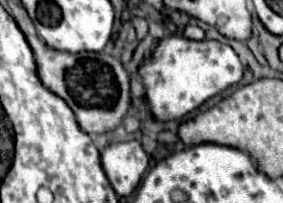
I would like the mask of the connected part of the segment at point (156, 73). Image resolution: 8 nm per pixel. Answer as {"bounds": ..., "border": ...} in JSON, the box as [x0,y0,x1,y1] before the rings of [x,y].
{"bounds":[139,34,243,122],"border":[[[173,34],[173,36],[161,38],[157,42],[155,50],[151,52],[151,56],[143,58],[143,62],[139,64],[139,76],[145,86],[145,102],[151,108],[151,118],[157,122],[167,122],[167,120],[183,118],[187,112],[199,108],[211,96],[237,84],[243,76],[243,64],[229,44],[223,44],[217,40],[199,40],[197,42],[197,40],[189,40],[185,36]]]}

